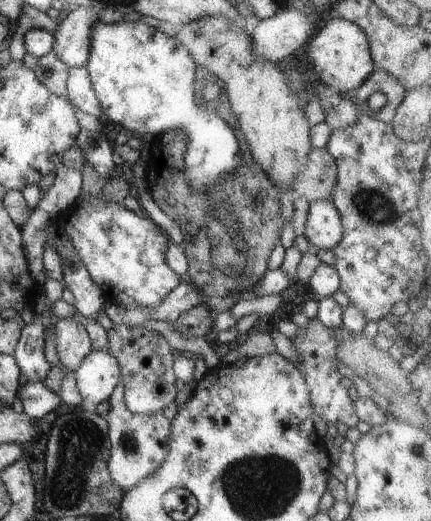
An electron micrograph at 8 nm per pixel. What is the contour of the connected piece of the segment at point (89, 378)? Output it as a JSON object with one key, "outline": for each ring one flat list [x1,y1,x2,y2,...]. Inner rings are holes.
{"outline":[[94,349,74,371,74,378,82,401,89,400,98,405,108,401,121,382,121,369,114,356]]}

